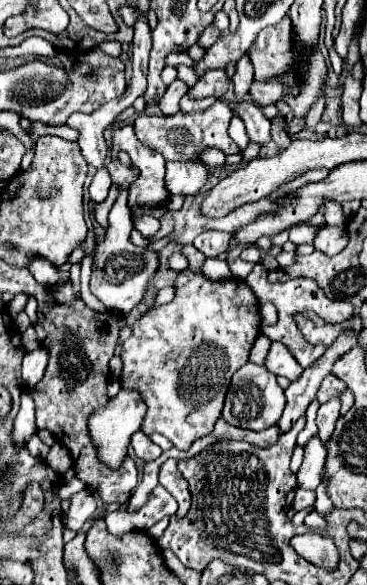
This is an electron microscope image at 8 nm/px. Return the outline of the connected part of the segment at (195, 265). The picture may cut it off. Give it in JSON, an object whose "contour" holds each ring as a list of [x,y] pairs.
{"contour":[[[186,245],[186,247],[182,249],[182,253],[184,253],[184,255],[188,257],[188,261],[190,261],[188,269],[200,275],[200,271],[202,271],[202,263],[204,263],[204,257],[202,257],[202,253],[200,253],[200,251],[198,251],[194,245]]]}

